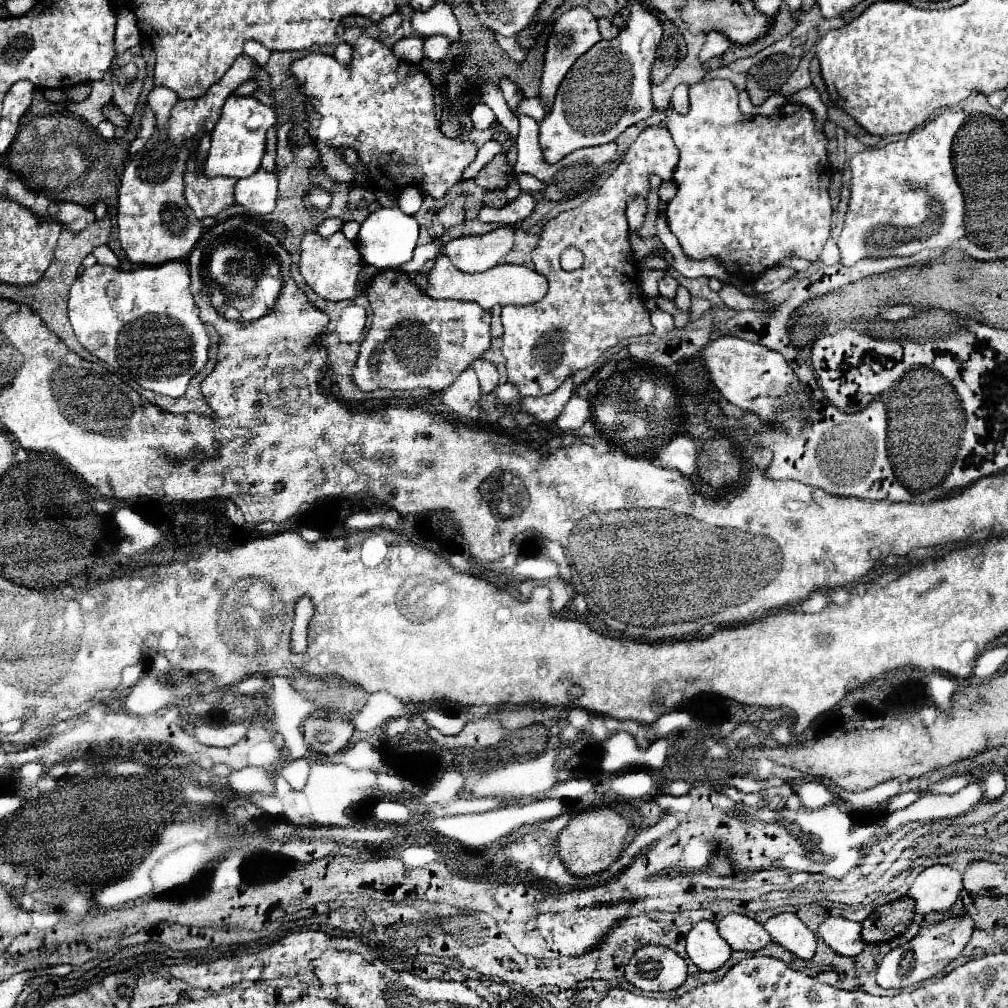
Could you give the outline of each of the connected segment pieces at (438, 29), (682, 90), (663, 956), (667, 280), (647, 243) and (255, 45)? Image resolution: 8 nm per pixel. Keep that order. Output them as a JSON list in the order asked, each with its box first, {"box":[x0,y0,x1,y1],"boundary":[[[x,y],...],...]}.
[{"box":[410,1,460,41],"boundary":[[[438,1],[428,11],[414,11],[410,19],[412,31],[420,37],[432,37],[432,35],[446,35],[450,41],[460,39],[460,27],[458,21],[444,1]]]},{"box":[666,84,690,115],"boundary":[[[681,84],[676,87],[671,97],[671,103],[666,107],[666,111],[670,109],[670,111],[676,111],[678,115],[684,115],[688,111],[688,107],[690,107],[688,92],[688,85]]]},{"box":[626,945,688,991],"boundary":[[[646,945],[626,965],[626,981],[642,991],[674,991],[688,977],[686,961],[668,947]]]},{"box":[660,273,678,299],"boundary":[[[668,273],[660,279],[660,295],[662,295],[662,297],[674,299],[674,295],[676,295],[676,287],[678,287],[676,279],[672,279]]]},{"box":[630,231,664,260],"boundary":[[[630,231],[630,245],[636,260],[642,260],[648,255],[661,255],[664,252],[664,247],[658,238],[642,239],[634,231]]]},{"box":[244,41,270,67],"boundary":[[[246,41],[244,55],[250,57],[252,61],[256,61],[258,67],[264,67],[268,63],[268,59],[270,59],[270,51],[262,43],[258,43],[258,41]]]}]

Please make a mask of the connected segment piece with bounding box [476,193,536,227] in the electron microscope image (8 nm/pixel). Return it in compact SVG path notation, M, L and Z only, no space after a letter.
M520 193L518 199L514 199L512 203L506 203L500 209L492 209L492 207L482 207L478 211L478 219L484 223L500 223L500 225L518 225L524 219L530 217L530 213L536 207L536 197L530 193Z

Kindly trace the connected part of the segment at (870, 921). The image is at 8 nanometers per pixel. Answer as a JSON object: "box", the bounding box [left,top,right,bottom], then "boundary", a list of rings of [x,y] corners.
{"box":[862,897,914,943],"boundary":[[[902,897],[894,903],[886,903],[870,913],[862,925],[862,939],[866,943],[884,943],[902,935],[914,917],[914,901]]]}

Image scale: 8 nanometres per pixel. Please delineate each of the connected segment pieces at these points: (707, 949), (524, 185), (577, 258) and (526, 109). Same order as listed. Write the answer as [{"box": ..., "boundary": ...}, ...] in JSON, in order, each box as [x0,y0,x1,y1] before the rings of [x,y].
[{"box":[686,921,730,971],"boundary":[[[700,921],[686,939],[686,951],[700,971],[718,971],[730,959],[730,945],[718,935],[714,921]]]},{"box":[514,175,544,193],"boundary":[[[514,175],[514,179],[518,181],[518,185],[520,185],[522,191],[530,191],[530,193],[542,193],[544,191],[544,183],[538,181],[532,175],[520,175],[520,177]]]},{"box":[560,247,582,271],"boundary":[[[574,247],[564,249],[562,255],[560,255],[560,261],[562,261],[562,267],[564,267],[566,271],[572,271],[574,265],[580,265],[580,263],[582,263],[582,253],[576,251]]]},{"box":[520,97,548,121],"boundary":[[[540,97],[524,99],[524,101],[520,103],[520,111],[526,113],[526,115],[530,115],[530,117],[534,117],[536,121],[542,121],[542,119],[546,117],[546,113],[548,113],[548,105],[546,105],[546,101],[540,99]]]}]

